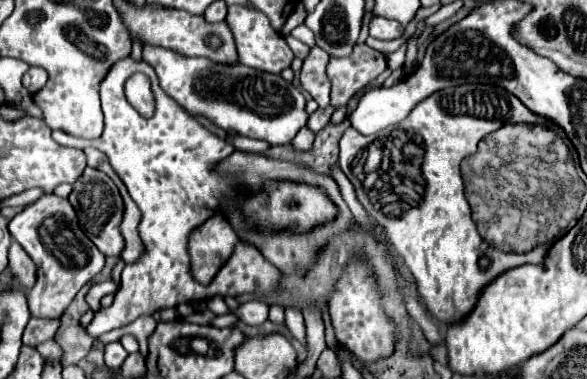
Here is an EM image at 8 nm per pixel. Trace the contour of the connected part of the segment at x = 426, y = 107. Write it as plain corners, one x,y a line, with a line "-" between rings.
468,83
460,87
448,87
418,103
412,113
396,127
386,127
376,135
360,135
354,127
348,127
340,139
340,167
356,189
358,201
364,205
368,215
384,227
388,241
396,253
404,259
406,267
414,275
418,295
426,311
442,325
454,325
466,319
468,311
478,303
480,291
492,283
498,275
512,267
526,263
542,263
548,245
539,245
528,253
502,253
488,247
470,217
470,207
464,197
464,183
460,177
460,161
476,153
476,145
488,133
500,129
506,123
540,123
540,115
528,111
518,97
496,85

